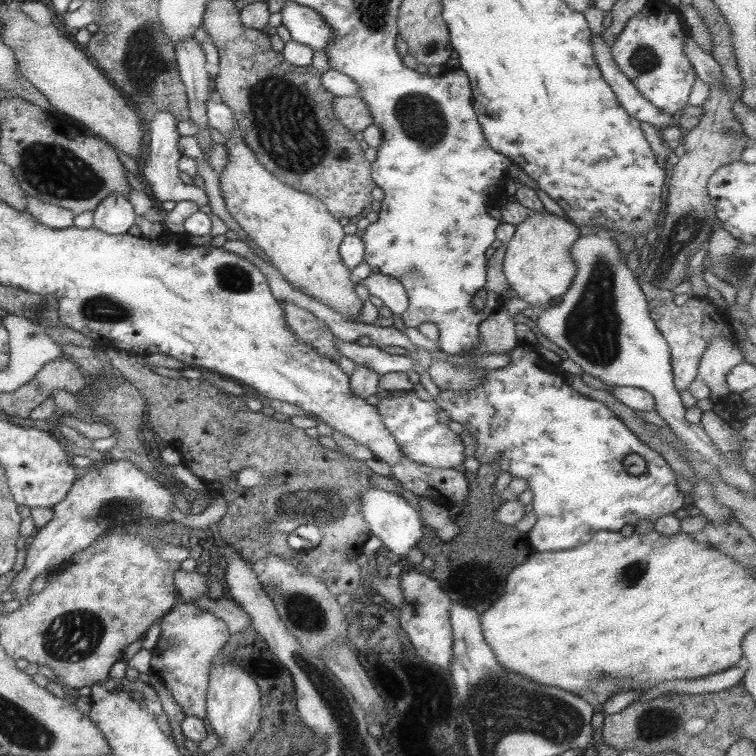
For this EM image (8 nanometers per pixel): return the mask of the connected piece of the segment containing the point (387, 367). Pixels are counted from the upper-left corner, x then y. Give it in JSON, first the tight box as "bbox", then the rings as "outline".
{"bbox":[334,338,414,376],"outline":[[[334,338],[334,348],[335,346],[355,365],[366,366],[380,376],[403,375],[403,372],[412,370],[414,359],[408,355],[391,355],[371,345],[360,346],[356,342],[345,343]]]}

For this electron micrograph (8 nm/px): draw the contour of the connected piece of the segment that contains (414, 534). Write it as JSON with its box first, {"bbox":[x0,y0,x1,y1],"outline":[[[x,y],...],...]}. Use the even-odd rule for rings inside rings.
{"bbox":[359,487,422,556],"outline":[[[367,487],[362,490],[361,500],[359,500],[359,511],[361,517],[367,524],[370,535],[381,541],[381,545],[386,546],[395,554],[405,556],[407,550],[421,540],[422,528],[417,513],[400,495],[380,488]]]}

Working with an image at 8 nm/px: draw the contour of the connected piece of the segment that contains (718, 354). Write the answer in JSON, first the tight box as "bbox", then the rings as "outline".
{"bbox":[696,338,743,402],"outline":[[[712,338],[710,345],[699,359],[696,372],[697,378],[708,385],[708,398],[712,402],[722,400],[731,393],[725,376],[733,365],[741,362],[743,358],[739,353],[737,341]]]}

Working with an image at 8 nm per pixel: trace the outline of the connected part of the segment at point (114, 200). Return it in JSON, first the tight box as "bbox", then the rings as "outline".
{"bbox":[92,193,137,234],"outline":[[[111,193],[93,210],[92,227],[107,234],[125,234],[137,218],[132,204],[123,195]]]}

